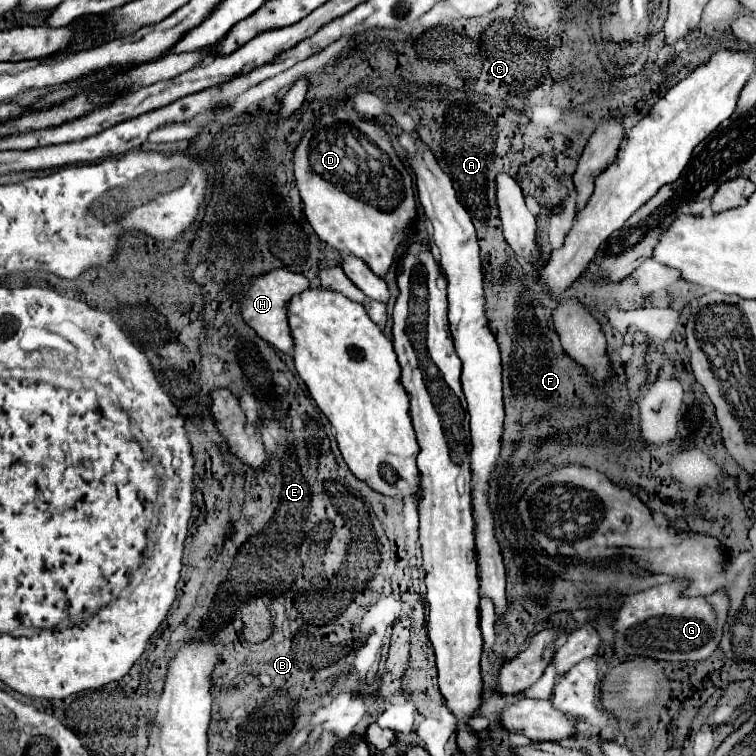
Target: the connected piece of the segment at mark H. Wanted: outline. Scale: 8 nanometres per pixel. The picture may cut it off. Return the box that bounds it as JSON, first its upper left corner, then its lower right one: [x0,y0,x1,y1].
[234,269,310,353]

